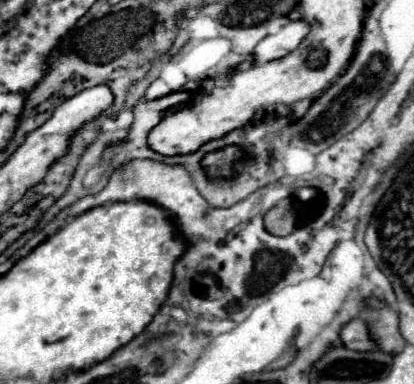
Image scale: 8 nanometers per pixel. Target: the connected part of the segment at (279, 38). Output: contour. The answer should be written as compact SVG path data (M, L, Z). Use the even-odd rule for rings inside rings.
M290 21L284 25L278 33L264 37L256 47L254 47L254 63L262 65L272 59L280 59L288 55L308 33L308 23L304 21Z

